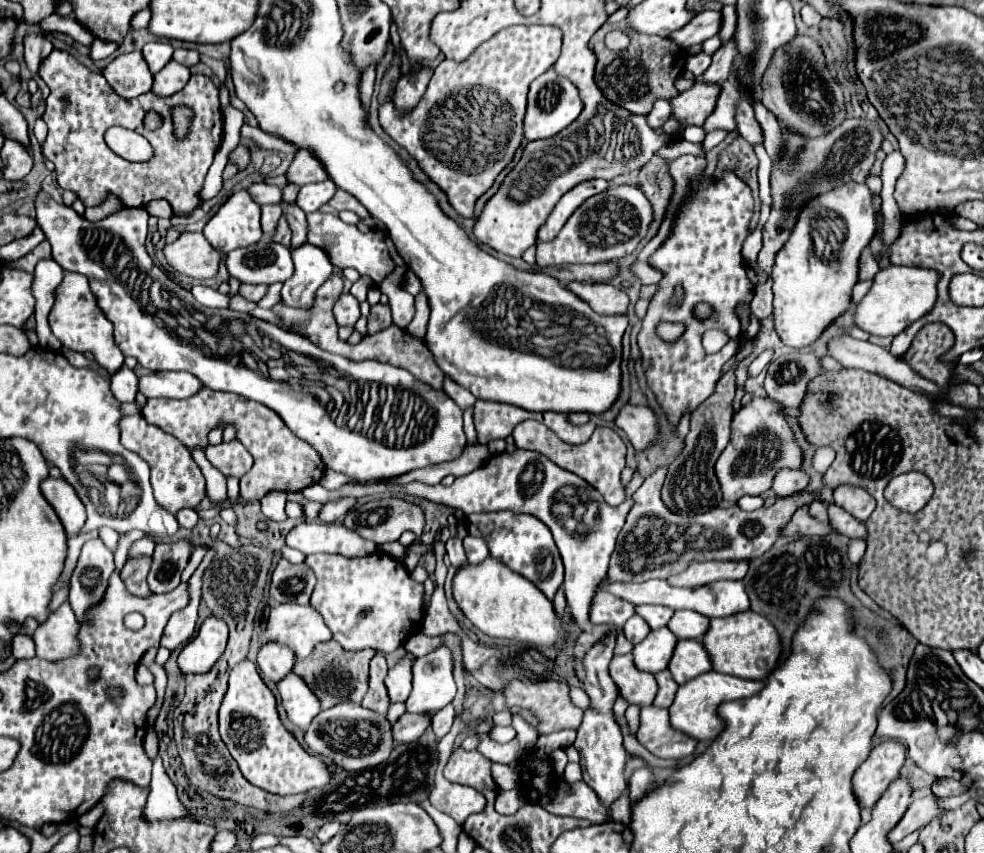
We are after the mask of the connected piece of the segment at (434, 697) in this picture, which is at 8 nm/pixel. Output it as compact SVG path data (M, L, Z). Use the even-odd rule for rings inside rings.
M448 648L420 656L412 666L412 694L406 700L406 712L430 714L452 702L456 684L452 678L452 654Z

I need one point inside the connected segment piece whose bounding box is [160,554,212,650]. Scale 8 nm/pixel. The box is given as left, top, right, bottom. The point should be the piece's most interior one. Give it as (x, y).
(180, 627)

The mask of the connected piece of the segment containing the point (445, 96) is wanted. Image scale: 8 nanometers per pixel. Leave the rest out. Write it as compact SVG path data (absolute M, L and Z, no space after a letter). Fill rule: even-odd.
M510 26L478 46L478 50L466 60L466 66L442 60L436 66L420 104L404 118L396 118L392 102L380 106L380 116L388 116L384 120L384 130L410 152L420 170L446 194L450 206L460 216L472 218L476 198L492 186L498 172L512 160L522 142L522 114L526 112L528 86L558 60L560 42L562 32L554 26Z

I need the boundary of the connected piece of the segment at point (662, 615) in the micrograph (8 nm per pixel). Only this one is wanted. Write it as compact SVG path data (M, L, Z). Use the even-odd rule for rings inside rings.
M644 604L644 606L638 606L638 608L636 608L636 614L638 614L638 616L642 616L642 618L646 618L648 626L650 626L652 630L656 630L656 628L666 626L674 612L672 612L670 608L666 608L666 606L652 606L652 604Z

